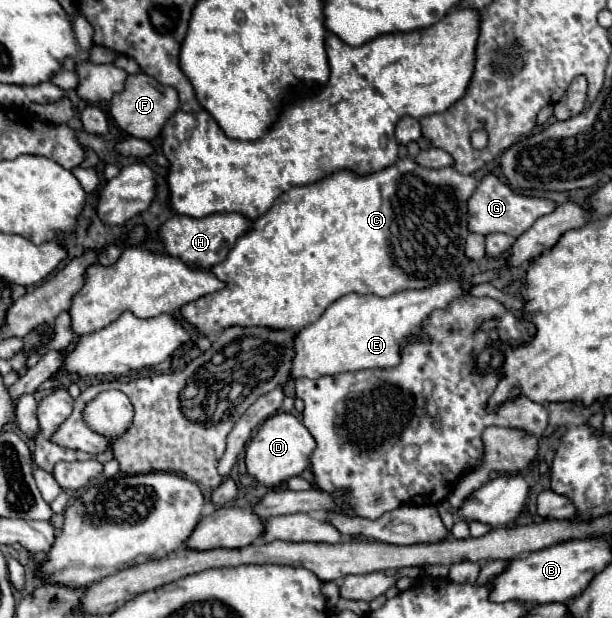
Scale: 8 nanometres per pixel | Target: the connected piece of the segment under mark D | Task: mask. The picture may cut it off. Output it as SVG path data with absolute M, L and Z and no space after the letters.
M279 412L263 422L263 426L257 430L257 434L247 444L245 452L245 466L247 472L263 486L275 488L287 478L301 476L305 468L309 466L311 452L315 450L315 440L307 432L307 428L289 412Z

